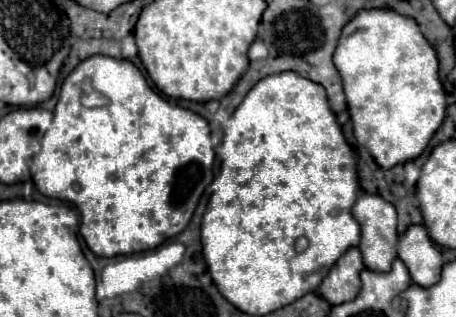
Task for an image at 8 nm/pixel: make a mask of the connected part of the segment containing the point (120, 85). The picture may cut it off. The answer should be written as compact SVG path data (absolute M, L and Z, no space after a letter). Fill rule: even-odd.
M92 56L80 62L64 80L56 108L48 112L52 112L50 130L32 142L32 158L28 162L30 180L40 194L66 200L80 210L80 234L94 254L112 258L154 250L188 226L204 188L214 180L214 148L208 122L202 116L172 106L148 86L144 74L130 60L110 56ZM84 78L90 78L92 88L110 100L108 106L82 106L80 86Z

